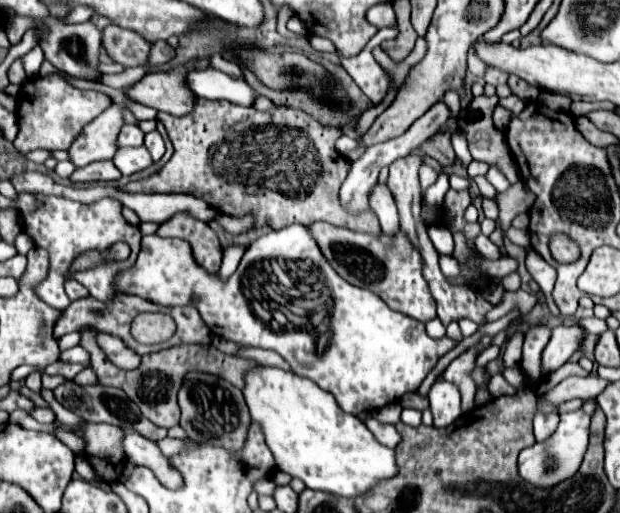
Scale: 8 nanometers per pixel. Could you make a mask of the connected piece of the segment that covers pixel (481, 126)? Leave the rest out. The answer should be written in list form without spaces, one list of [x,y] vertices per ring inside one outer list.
[[[497,95],[473,97],[471,105],[461,109],[459,119],[457,119],[457,127],[467,133],[469,151],[471,151],[473,159],[487,161],[489,165],[491,163],[497,165],[499,169],[503,169],[505,177],[511,183],[517,183],[519,181],[519,167],[511,155],[501,157],[501,153],[509,153],[509,147],[501,139],[505,135],[493,127],[493,109],[497,107],[497,101],[499,101]]]

